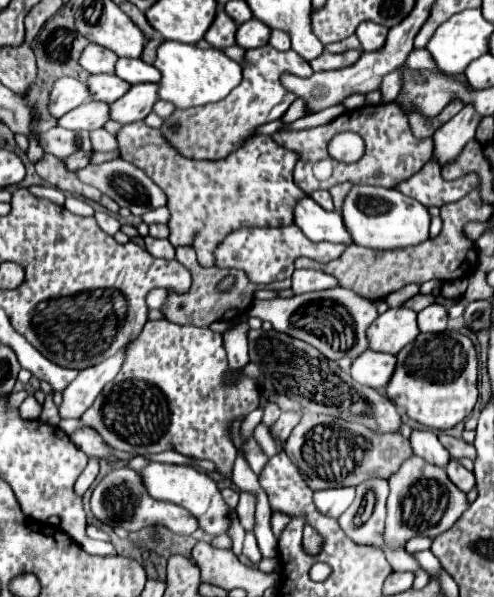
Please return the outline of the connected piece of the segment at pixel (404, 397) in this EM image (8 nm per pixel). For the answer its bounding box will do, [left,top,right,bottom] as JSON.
[386,331,478,429]

